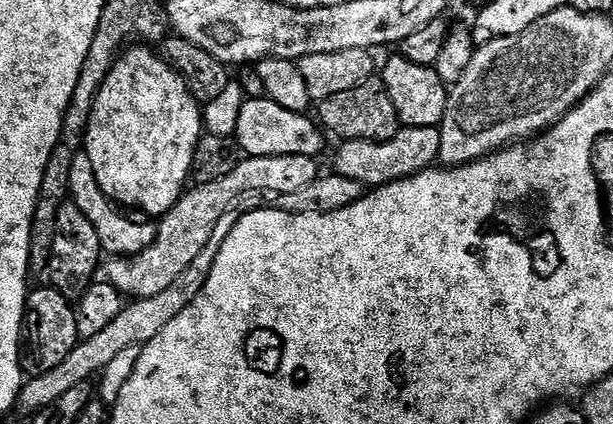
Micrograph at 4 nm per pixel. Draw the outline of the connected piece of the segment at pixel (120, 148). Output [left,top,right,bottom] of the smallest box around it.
[84,45,204,217]

